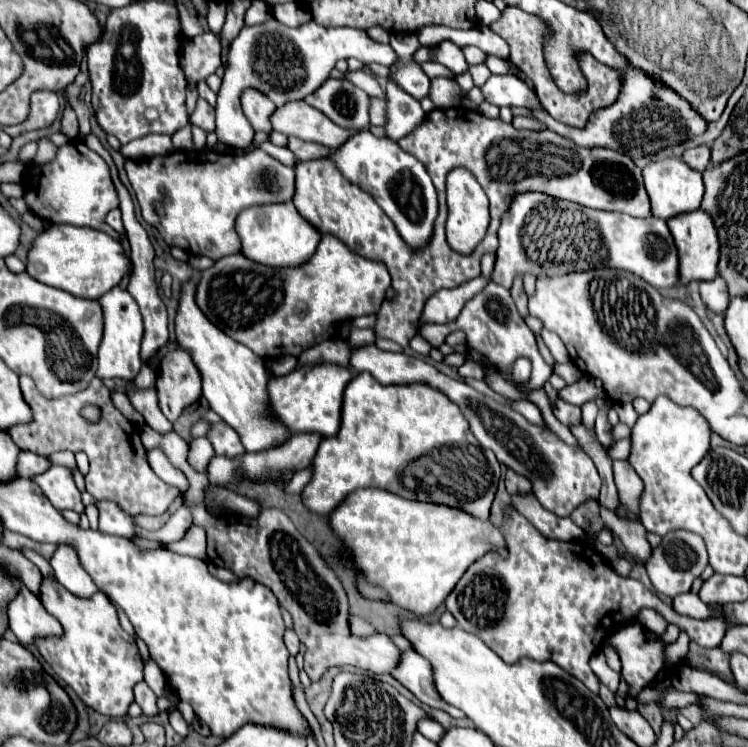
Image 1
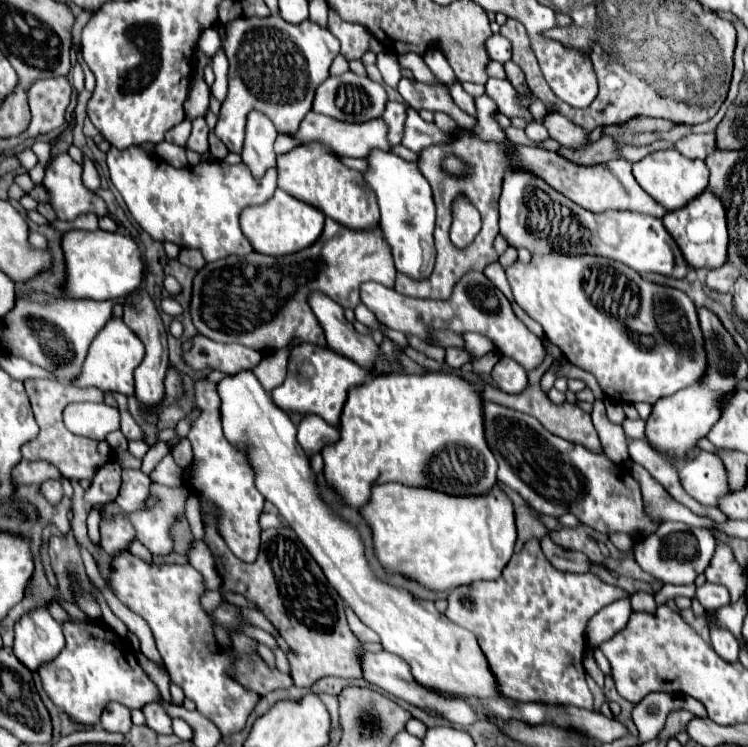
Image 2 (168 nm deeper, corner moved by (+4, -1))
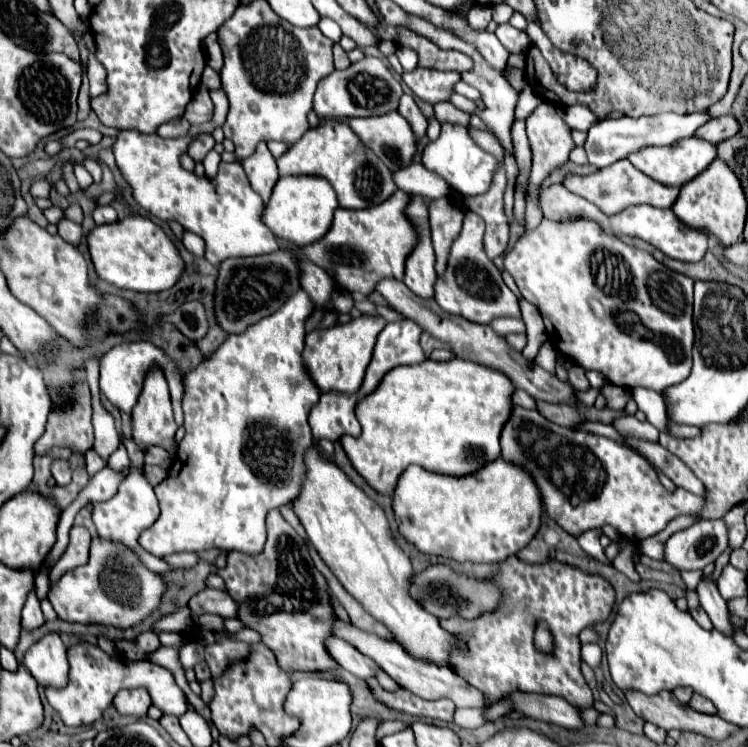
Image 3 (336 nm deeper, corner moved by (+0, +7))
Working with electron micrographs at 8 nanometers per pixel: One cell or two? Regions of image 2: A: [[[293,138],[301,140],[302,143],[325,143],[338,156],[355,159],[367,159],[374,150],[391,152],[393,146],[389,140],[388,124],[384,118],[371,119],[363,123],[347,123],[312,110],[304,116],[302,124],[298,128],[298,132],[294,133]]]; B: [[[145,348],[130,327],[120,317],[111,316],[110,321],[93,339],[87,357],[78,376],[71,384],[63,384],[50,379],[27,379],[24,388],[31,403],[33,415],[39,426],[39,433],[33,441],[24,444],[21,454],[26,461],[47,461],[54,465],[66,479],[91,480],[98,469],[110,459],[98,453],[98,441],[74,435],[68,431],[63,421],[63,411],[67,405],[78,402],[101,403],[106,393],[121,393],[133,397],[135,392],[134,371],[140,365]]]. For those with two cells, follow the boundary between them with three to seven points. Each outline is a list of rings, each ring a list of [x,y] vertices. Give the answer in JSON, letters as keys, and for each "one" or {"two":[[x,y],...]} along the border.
{"A":"one","B":{"two":[[71,384],[78,387],[93,386],[105,393]]}}

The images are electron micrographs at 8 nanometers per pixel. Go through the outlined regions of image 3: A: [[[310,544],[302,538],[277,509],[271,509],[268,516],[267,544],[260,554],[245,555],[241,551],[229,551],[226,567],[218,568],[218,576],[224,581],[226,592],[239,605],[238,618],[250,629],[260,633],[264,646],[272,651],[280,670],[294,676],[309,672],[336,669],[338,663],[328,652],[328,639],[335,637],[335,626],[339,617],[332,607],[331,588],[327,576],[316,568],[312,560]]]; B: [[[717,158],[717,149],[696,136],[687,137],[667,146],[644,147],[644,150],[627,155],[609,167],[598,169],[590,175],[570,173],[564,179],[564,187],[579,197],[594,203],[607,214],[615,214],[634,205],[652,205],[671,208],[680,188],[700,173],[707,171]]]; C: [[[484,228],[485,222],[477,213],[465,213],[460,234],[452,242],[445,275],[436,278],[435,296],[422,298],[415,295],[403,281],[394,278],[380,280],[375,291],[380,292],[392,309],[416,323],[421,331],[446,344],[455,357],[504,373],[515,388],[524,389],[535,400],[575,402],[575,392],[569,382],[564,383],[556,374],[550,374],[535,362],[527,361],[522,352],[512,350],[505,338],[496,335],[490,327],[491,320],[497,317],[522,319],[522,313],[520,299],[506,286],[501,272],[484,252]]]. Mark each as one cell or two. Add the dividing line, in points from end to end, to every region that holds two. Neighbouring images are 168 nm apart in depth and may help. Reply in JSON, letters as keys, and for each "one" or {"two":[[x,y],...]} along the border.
{"A":"one","B":{"two":[[626,158],[649,177],[665,185],[677,186],[679,188]]},"C":{"two":[[435,296],[435,301],[447,312],[458,314],[473,322],[488,324]]}}

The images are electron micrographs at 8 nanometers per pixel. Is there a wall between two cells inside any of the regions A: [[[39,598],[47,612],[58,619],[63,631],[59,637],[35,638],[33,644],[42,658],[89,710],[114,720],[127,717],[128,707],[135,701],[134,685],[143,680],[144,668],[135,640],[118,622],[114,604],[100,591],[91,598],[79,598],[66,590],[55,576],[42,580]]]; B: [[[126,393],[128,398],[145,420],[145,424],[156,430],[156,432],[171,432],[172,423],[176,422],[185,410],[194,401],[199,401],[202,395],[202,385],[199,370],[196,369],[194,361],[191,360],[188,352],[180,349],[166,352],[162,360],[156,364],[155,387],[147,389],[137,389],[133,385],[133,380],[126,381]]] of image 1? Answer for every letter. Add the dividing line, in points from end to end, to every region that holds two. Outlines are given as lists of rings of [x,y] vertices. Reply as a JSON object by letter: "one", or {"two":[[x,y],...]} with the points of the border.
{"A":"one","B":{"two":[[155,387],[159,410],[171,423]]}}

